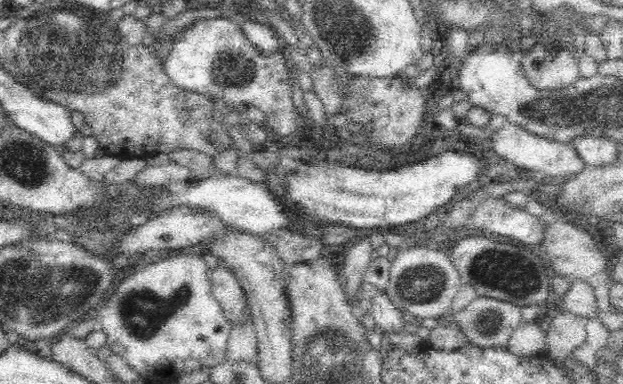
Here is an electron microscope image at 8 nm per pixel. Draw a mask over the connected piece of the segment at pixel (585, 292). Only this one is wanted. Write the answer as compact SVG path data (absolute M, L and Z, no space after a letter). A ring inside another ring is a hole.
M575 278L569 280L569 289L562 296L562 310L577 316L594 315L596 308L595 289L587 280Z

